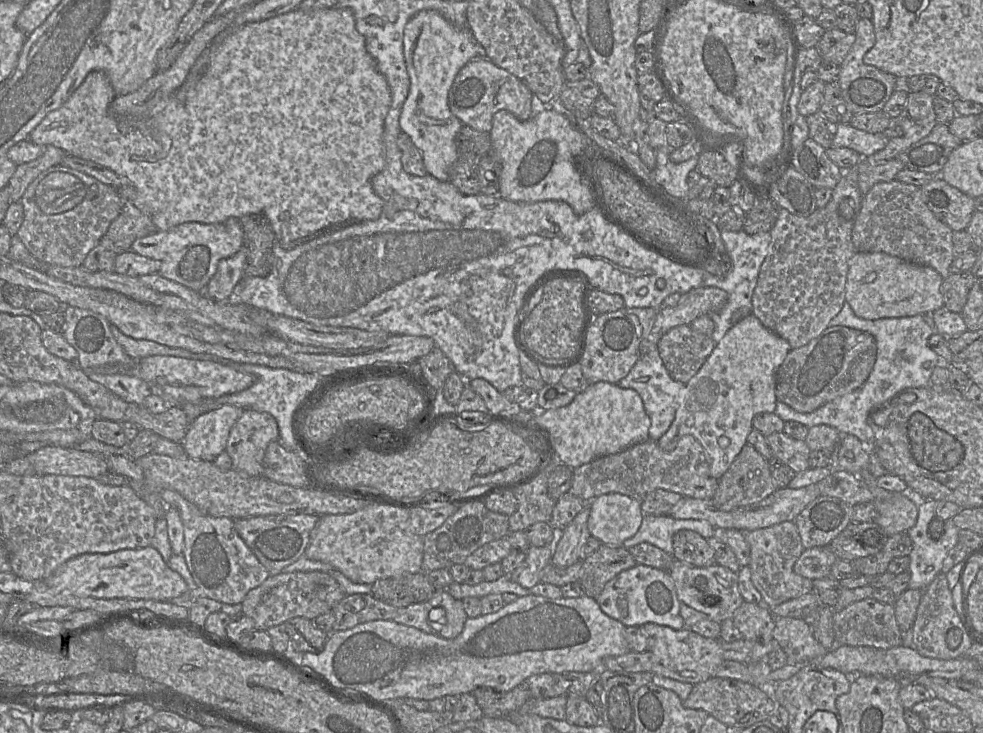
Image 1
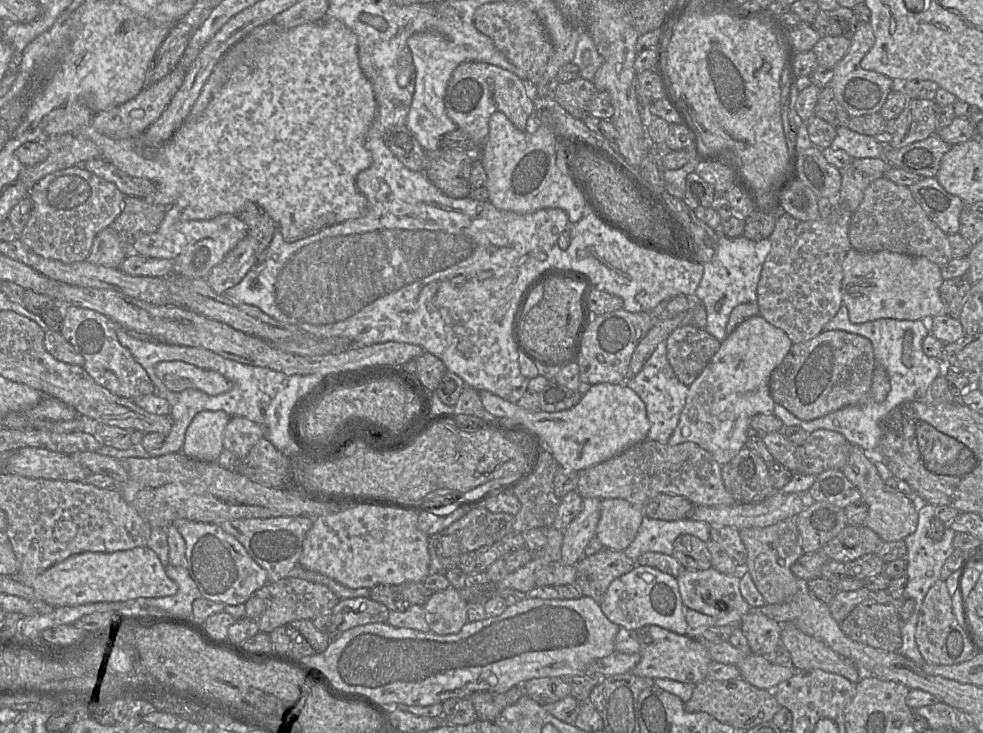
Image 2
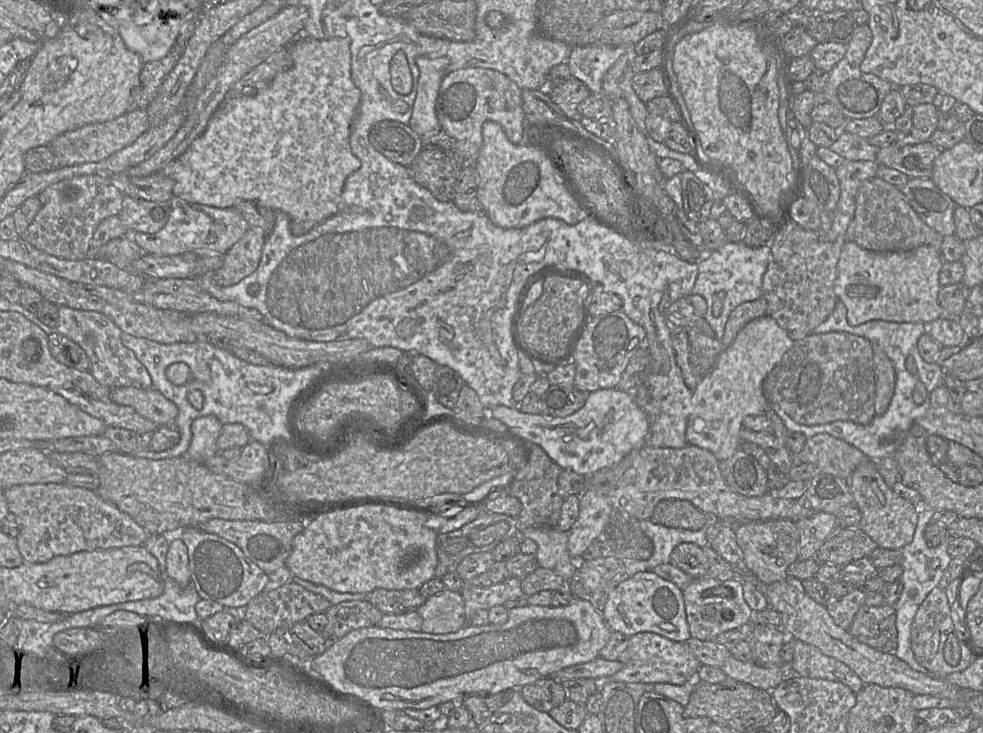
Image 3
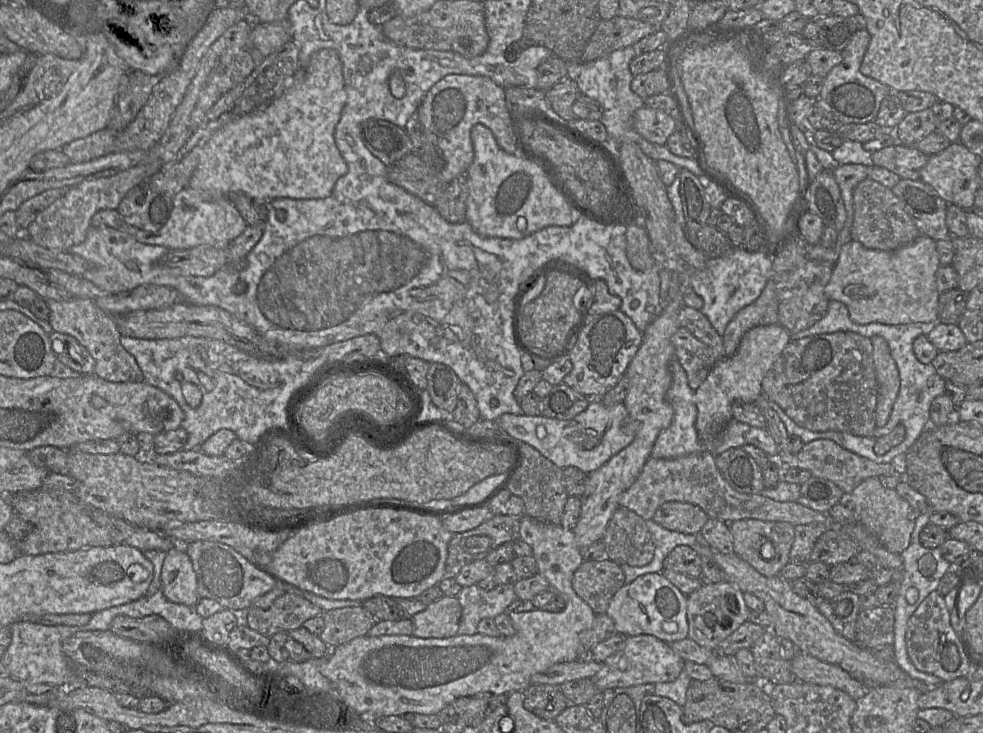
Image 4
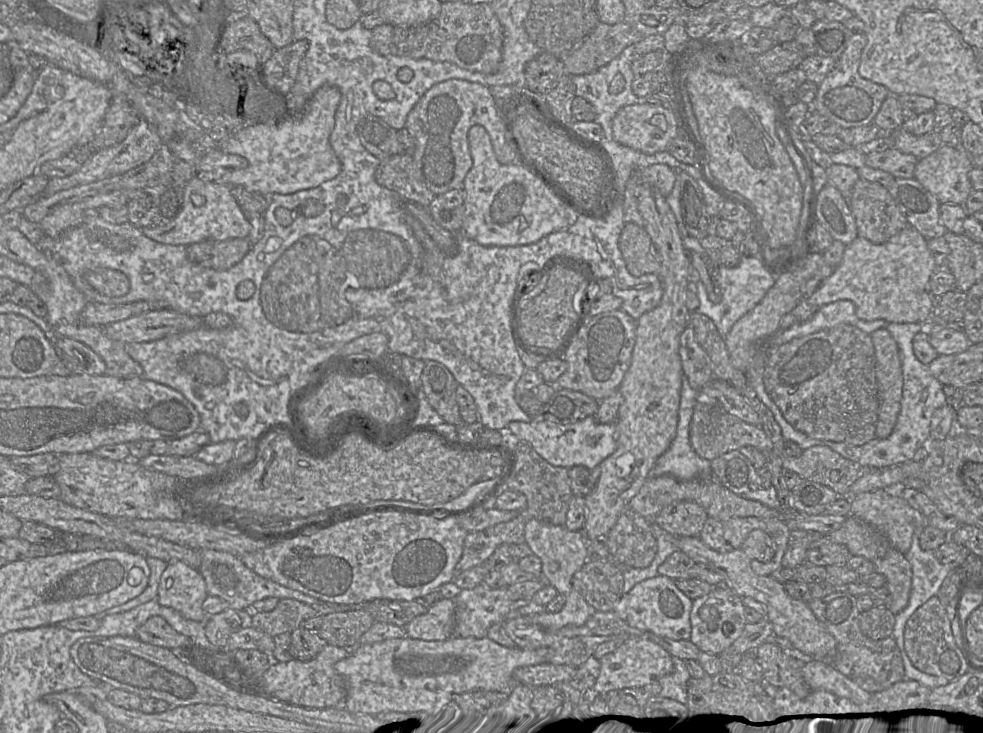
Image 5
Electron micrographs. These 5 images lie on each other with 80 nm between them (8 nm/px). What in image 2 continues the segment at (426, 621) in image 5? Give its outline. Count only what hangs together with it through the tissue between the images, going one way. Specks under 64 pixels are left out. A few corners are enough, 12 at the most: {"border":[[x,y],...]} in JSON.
{"border":[[450,586],[424,605],[430,632],[457,634],[468,601]]}

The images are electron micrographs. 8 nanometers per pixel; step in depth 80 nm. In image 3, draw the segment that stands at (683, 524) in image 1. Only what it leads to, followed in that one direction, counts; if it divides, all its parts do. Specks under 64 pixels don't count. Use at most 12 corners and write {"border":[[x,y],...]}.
{"border":[[641,520],[652,540],[647,560],[624,559],[629,576],[669,563],[681,543],[708,545],[705,528],[671,528]]}

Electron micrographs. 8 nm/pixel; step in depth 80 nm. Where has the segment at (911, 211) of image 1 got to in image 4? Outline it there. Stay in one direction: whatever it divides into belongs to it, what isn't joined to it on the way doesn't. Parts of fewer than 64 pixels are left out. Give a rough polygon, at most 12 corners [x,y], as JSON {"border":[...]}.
{"border":[[890,188],[853,191],[851,239],[889,251],[921,232]]}

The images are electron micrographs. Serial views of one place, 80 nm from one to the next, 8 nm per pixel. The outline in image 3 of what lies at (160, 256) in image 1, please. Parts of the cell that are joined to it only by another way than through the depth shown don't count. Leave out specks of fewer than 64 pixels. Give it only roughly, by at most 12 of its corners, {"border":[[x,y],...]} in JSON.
{"border":[[173,196],[165,226],[132,233],[149,255],[225,253],[249,224],[237,208]]}

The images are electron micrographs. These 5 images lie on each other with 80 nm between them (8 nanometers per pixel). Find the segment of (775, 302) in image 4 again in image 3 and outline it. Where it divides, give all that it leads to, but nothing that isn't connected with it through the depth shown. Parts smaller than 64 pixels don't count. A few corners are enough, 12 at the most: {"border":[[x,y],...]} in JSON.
{"border":[[767,302],[740,304],[730,313],[721,339],[727,348],[751,320],[767,315]]}

